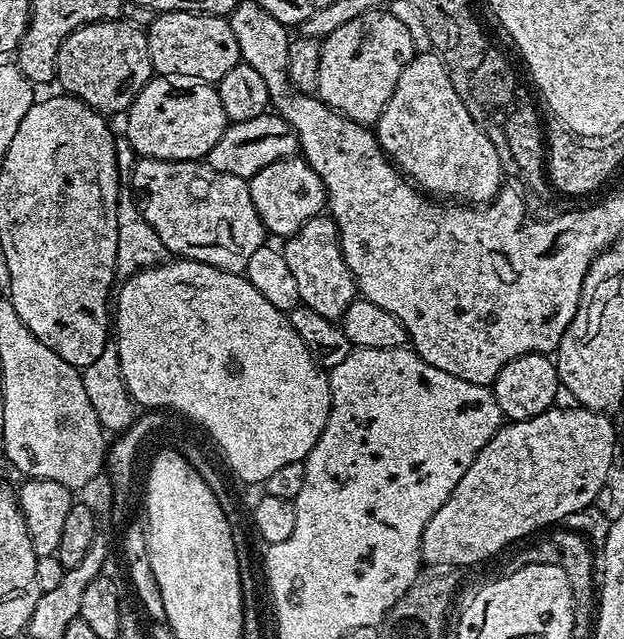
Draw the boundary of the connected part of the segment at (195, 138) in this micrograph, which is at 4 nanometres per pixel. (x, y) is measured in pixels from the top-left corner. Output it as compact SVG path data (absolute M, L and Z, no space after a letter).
M154 74L149 83L143 85L124 119L130 145L138 151L138 156L146 159L204 160L230 124L216 86L182 75Z

